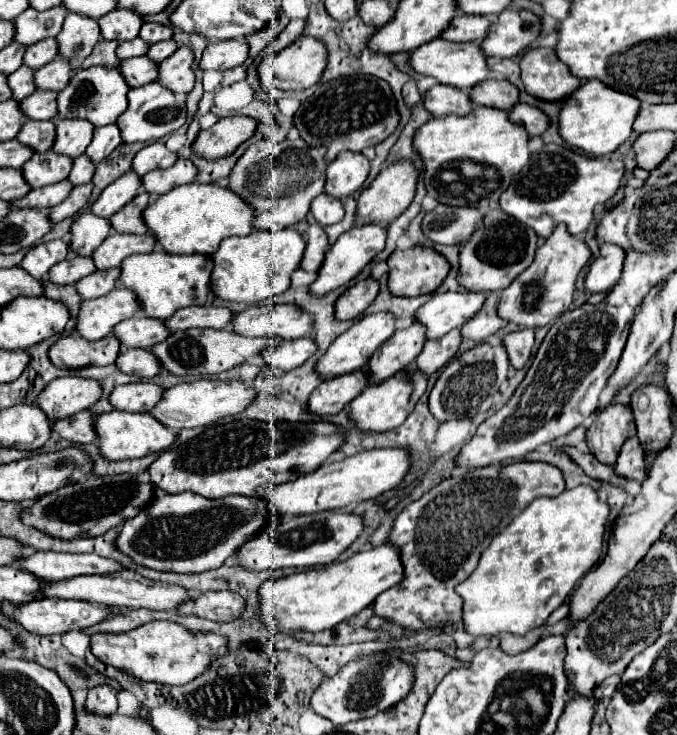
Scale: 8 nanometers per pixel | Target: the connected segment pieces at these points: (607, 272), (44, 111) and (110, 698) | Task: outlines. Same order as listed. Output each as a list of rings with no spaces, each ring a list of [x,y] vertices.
[[[601,244],[601,254],[589,266],[589,274],[585,278],[587,292],[607,292],[621,278],[625,264],[625,250],[615,244]]]
[[[35,90],[21,104],[21,110],[31,120],[55,120],[57,118],[57,92]]]
[[[99,684],[89,688],[85,706],[97,714],[113,714],[117,712],[117,690],[109,684]]]

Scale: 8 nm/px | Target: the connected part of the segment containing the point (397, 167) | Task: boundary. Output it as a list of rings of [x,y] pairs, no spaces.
[[[395,160],[389,168],[383,168],[379,172],[379,176],[371,182],[369,188],[365,188],[361,192],[359,206],[357,206],[357,220],[361,220],[361,224],[393,222],[413,202],[417,180],[419,180],[419,170],[415,168],[415,164],[411,160]]]

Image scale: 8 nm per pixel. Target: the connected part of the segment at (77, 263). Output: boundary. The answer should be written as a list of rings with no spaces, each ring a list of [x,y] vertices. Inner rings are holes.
[[[69,256],[67,260],[55,264],[55,268],[51,268],[49,272],[49,280],[55,284],[75,284],[81,278],[89,276],[91,272],[95,272],[95,264],[91,258],[85,256]]]

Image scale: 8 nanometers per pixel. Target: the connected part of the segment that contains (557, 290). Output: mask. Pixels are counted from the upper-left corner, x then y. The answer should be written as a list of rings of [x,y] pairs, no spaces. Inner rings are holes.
[[[559,224],[551,238],[547,238],[535,254],[535,260],[523,276],[517,276],[511,282],[511,288],[505,288],[499,302],[499,316],[509,322],[515,322],[525,328],[547,326],[565,314],[573,304],[573,292],[581,270],[591,262],[593,254],[581,236],[573,236],[565,224]]]

